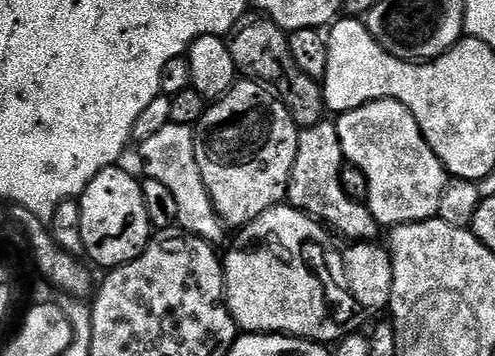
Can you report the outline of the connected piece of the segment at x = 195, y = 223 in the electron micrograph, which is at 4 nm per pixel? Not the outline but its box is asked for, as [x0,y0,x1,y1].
[140,123,228,245]

